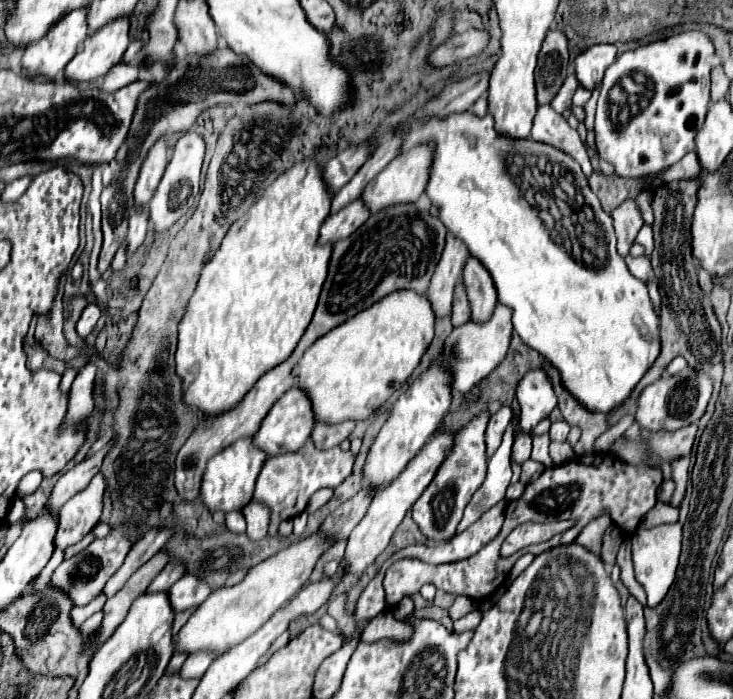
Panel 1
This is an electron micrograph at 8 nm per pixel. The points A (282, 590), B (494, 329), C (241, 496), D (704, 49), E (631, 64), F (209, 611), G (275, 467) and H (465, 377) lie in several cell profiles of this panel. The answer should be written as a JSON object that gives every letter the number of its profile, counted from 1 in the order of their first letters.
{"A":1,"B":2,"C":3,"D":4,"E":4,"F":1,"G":5,"H":2}

